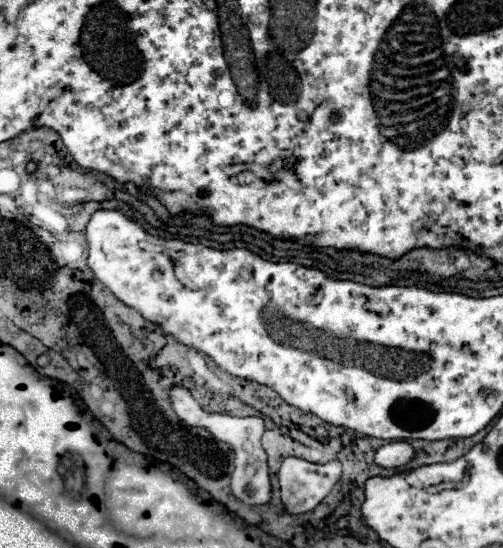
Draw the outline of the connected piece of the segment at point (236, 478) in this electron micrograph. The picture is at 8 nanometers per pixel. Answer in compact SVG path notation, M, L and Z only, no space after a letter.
M175 386L171 390L171 402L177 412L177 416L187 424L187 426L199 426L205 428L213 438L227 442L233 452L237 454L237 464L235 472L231 476L231 492L235 494L237 500L255 506L255 504L267 504L271 500L271 480L269 480L269 466L267 466L267 454L261 448L261 434L265 430L265 424L261 418L251 416L251 418L235 418L229 414L217 414L217 412L205 412L199 402L189 394L189 390Z

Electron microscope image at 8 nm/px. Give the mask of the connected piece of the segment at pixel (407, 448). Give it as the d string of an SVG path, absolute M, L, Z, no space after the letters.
M405 440L389 442L389 444L381 446L375 454L375 464L381 468L403 468L411 460L415 460L415 450Z

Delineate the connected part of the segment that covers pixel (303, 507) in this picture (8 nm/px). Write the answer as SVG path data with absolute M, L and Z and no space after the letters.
M285 458L279 470L281 500L289 514L313 510L341 478L341 462L313 464L301 458Z

